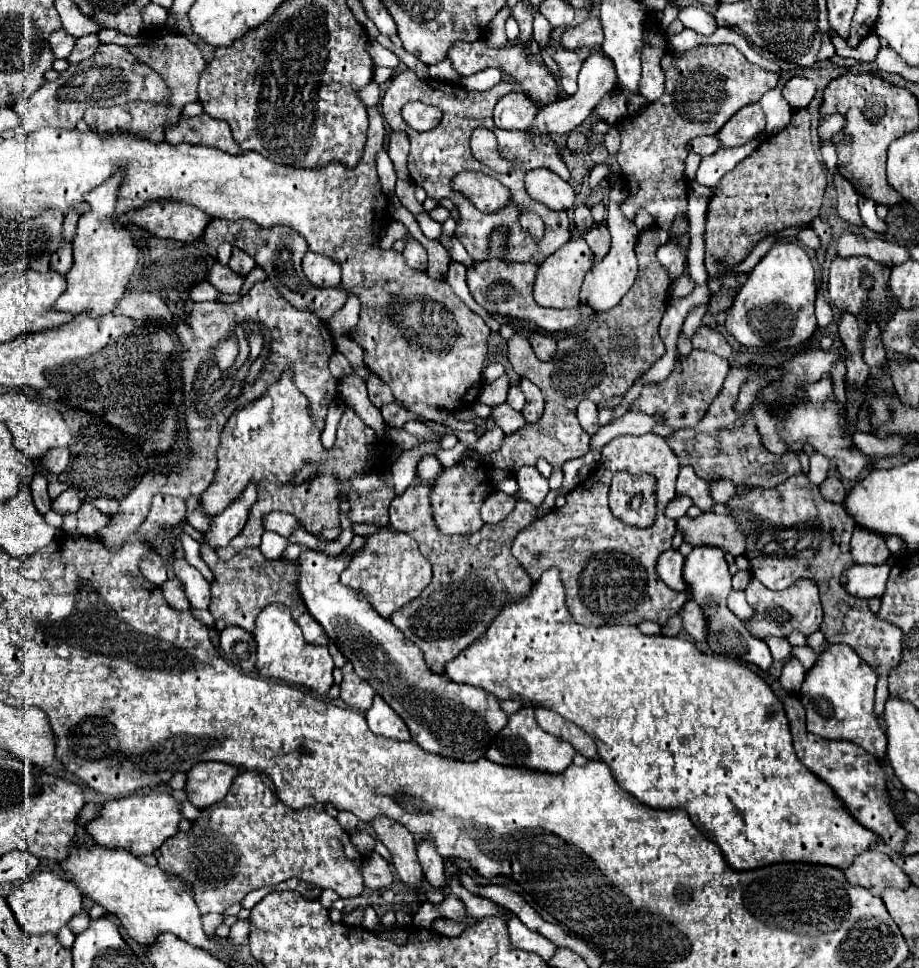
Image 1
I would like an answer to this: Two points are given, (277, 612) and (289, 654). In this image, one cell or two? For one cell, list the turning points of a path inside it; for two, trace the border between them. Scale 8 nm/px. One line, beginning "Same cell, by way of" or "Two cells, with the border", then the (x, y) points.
Same cell, by way of (292, 638)

